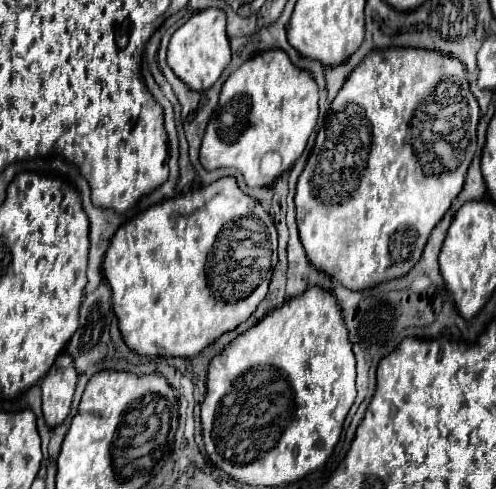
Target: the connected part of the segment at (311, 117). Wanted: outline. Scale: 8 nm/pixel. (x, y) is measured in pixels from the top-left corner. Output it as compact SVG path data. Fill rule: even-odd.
M282 49L262 51L248 59L242 67L238 67L222 85L218 109L214 113L214 119L210 119L202 139L200 163L208 171L218 167L238 169L248 187L260 185L270 187L270 181L266 181L266 177L260 173L260 159L264 157L264 153L270 149L278 151L282 155L282 171L292 169L294 161L302 155L306 147L306 141L316 125L316 119L318 119L318 85L310 77L310 73L294 67Z

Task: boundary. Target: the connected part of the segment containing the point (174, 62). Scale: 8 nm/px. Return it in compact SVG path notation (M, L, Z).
M204 9L194 13L168 43L168 65L182 83L194 91L208 91L228 67L232 57L230 41L226 35L226 13L222 9Z

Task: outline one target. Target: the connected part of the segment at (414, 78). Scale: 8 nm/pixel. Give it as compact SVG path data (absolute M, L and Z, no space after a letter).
M390 47L386 51L370 51L350 73L346 83L342 85L340 93L330 105L330 111L326 115L326 121L322 129L318 131L314 149L306 161L306 167L298 179L296 187L296 221L300 231L300 241L304 245L304 251L314 265L314 269L324 271L326 275L340 281L346 289L352 291L364 291L374 285L380 285L390 279L398 279L408 275L408 271L420 261L424 245L428 241L428 235L438 225L438 221L444 217L444 213L450 209L452 201L458 197L464 185L464 177L468 171L468 165L472 161L474 149L476 149L476 125L478 125L478 101L472 95L466 79L466 69L460 61L454 61L454 57L442 55L440 51L430 49L414 49L414 47Z

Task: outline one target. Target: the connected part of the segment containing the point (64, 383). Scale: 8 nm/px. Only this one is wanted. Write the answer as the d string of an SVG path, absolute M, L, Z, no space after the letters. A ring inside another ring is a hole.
M62 353L42 379L42 411L48 427L58 427L70 413L78 373L68 353Z

